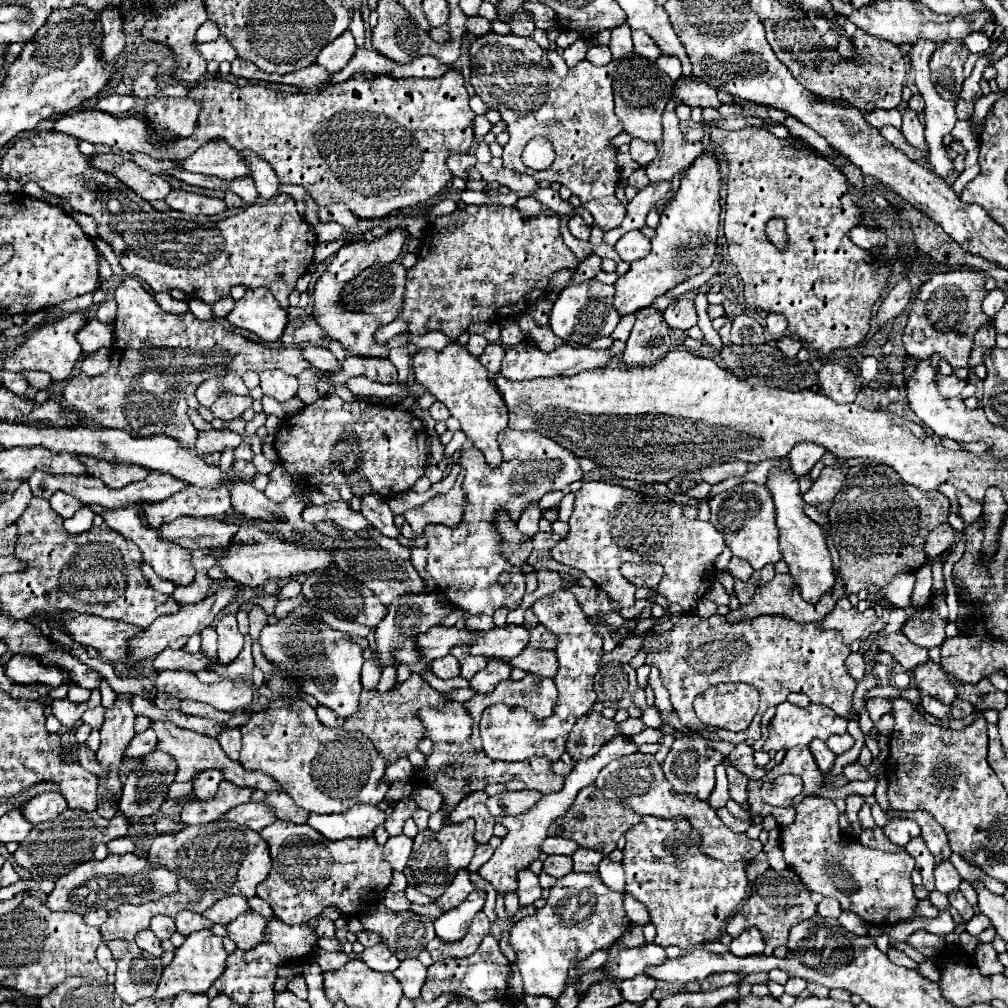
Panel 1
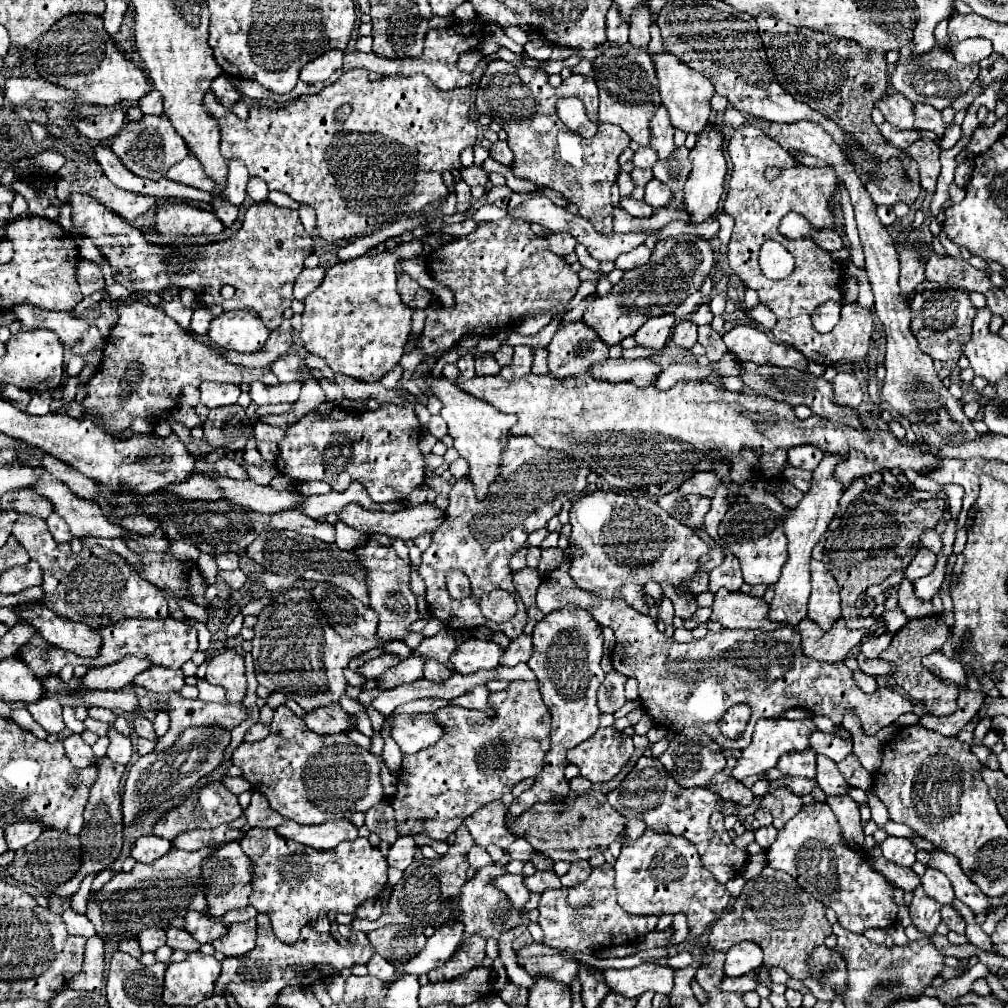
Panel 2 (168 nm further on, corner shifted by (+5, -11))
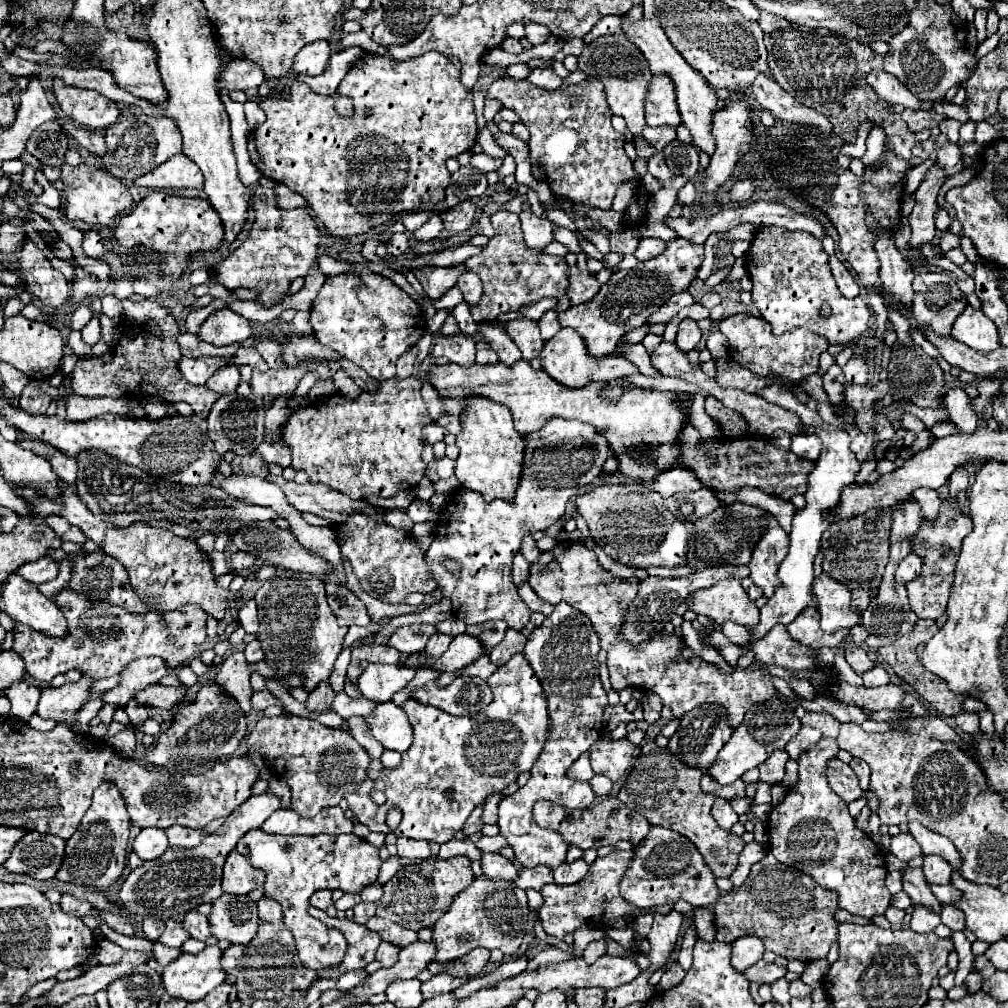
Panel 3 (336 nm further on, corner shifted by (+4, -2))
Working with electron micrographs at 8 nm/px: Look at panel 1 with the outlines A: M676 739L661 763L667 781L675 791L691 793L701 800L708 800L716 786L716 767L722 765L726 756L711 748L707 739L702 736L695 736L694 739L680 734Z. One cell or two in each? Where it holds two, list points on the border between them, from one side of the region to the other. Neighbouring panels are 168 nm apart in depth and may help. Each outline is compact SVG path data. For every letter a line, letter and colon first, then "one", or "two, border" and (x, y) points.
A: one

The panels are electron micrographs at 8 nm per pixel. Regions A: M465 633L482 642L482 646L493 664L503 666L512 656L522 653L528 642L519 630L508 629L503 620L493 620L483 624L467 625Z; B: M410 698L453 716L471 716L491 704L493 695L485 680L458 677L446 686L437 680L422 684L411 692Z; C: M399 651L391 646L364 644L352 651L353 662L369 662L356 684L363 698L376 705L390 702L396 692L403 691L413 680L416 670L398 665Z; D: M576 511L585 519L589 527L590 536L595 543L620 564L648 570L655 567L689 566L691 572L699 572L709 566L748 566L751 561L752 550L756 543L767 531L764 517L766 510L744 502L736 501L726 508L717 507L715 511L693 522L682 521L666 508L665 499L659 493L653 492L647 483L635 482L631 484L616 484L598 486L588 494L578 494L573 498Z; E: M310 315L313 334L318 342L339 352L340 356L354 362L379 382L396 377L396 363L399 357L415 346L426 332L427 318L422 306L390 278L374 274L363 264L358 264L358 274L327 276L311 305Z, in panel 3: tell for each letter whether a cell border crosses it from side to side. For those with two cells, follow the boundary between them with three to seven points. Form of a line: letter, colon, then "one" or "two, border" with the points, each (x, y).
A: two, border (507, 628), (502, 638), (488, 653)
B: one
C: two, border (370, 663), (384, 663), (397, 663)
D: two, border (692, 522), (693, 534), (686, 543), (686, 564)
E: one

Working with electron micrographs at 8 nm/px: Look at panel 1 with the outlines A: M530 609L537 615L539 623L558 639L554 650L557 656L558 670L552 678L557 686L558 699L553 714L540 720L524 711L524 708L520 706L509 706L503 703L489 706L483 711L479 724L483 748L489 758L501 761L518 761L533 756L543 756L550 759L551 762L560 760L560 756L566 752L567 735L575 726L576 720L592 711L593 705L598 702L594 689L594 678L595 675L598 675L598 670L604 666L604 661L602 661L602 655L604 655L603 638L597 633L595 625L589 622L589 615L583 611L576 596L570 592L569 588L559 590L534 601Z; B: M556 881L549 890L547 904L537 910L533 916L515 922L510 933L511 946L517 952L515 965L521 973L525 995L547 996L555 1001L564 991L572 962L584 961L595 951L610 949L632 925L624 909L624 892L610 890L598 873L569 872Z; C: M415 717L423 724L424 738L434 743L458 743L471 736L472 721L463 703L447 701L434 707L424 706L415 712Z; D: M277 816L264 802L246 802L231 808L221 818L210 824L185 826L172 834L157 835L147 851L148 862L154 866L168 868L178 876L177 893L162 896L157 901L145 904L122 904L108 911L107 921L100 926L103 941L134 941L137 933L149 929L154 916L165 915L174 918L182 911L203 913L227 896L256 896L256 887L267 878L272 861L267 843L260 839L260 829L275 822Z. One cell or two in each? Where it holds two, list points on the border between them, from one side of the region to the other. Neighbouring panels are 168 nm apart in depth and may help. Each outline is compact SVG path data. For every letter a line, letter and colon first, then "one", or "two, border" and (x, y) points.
A: one
B: one
C: one
D: two, border (220, 819), (238, 823), (257, 832)

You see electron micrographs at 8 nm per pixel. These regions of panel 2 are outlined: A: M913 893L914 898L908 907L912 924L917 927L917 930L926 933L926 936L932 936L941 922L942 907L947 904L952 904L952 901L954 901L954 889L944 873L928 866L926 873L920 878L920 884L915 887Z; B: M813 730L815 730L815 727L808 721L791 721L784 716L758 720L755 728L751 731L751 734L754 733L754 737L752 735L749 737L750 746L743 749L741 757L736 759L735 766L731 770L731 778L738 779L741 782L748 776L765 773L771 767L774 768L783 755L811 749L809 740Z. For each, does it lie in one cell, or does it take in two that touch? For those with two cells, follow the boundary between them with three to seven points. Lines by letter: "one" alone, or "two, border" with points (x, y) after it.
A: two, border (920, 883), (923, 890), (942, 906)
B: one

